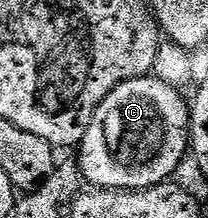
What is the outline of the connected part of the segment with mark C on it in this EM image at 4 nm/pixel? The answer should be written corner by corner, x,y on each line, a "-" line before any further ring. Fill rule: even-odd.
153,74
145,75
132,81
124,81
100,101
96,113
92,117
92,125
88,125
88,133
84,133
77,148
76,162
82,170
82,178
91,188
124,189
139,191
165,183
170,175
188,155
190,145
190,105
179,88
168,85
163,79

